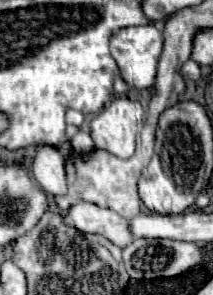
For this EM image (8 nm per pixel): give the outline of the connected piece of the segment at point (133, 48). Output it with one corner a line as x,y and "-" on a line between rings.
154,24
120,28
110,38
110,52
128,86
150,88
162,52
162,32

